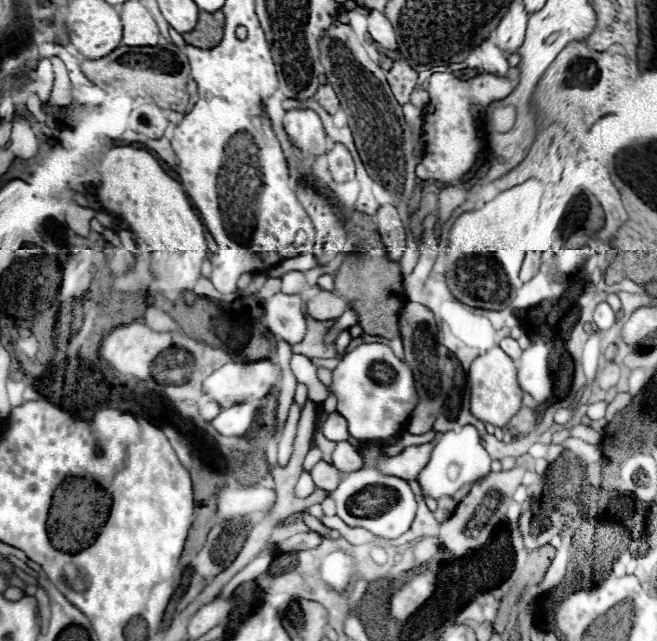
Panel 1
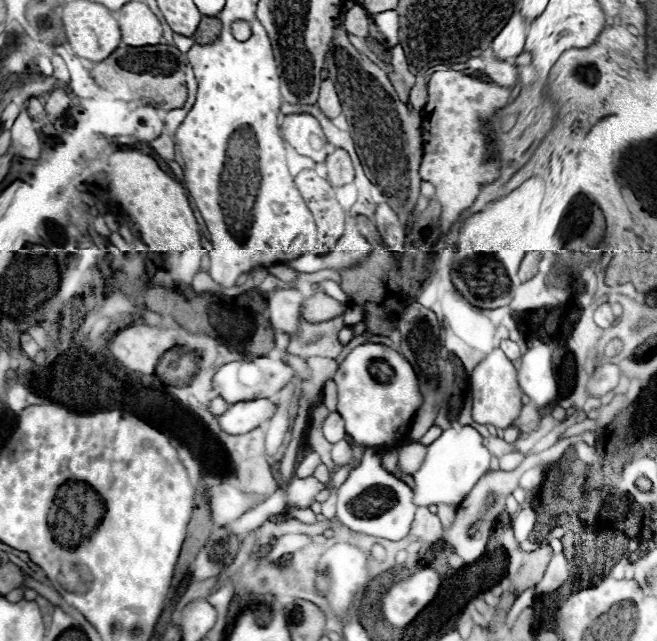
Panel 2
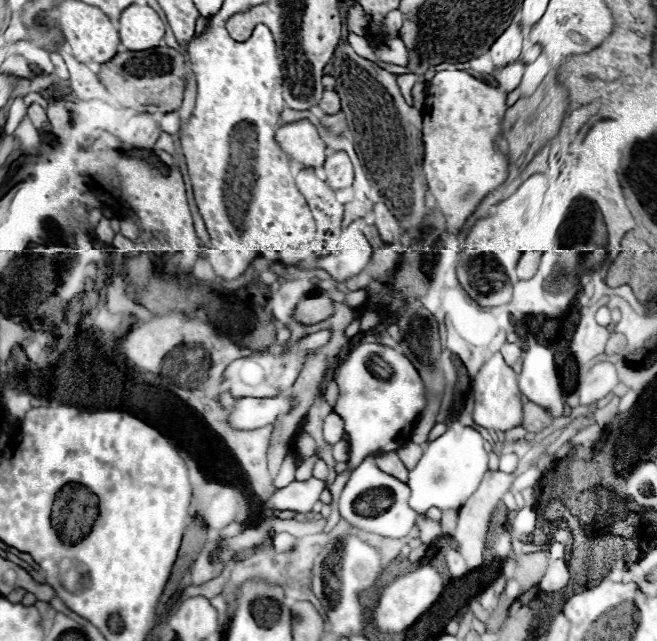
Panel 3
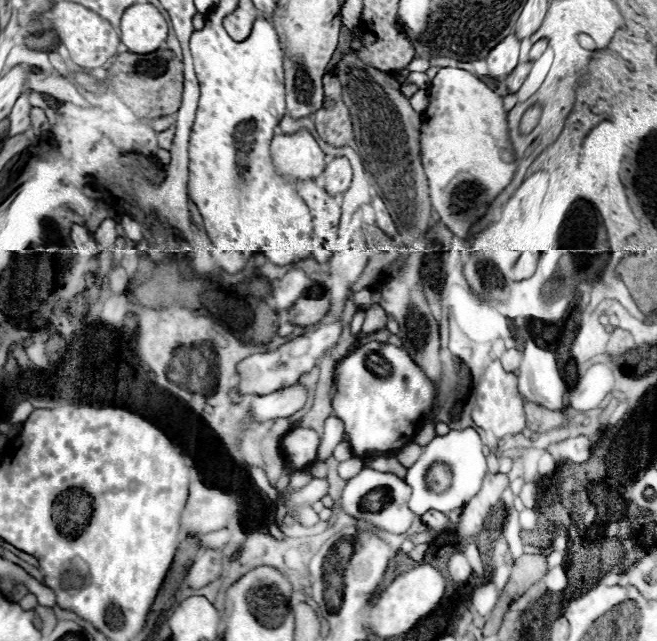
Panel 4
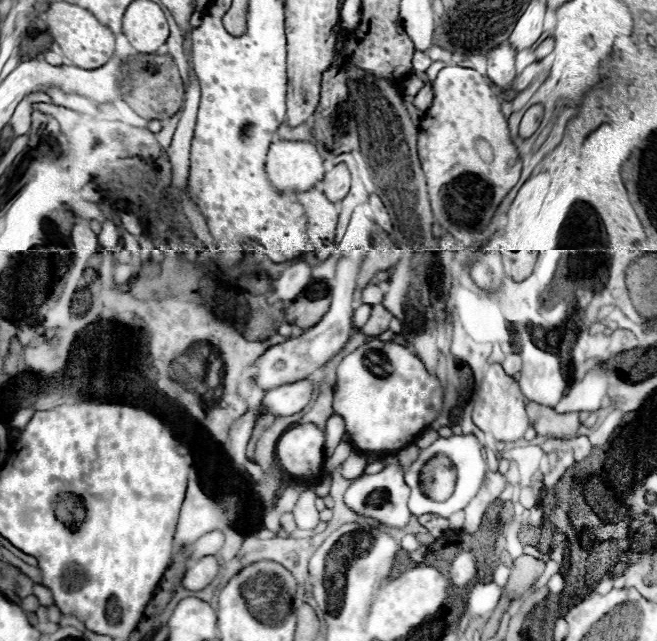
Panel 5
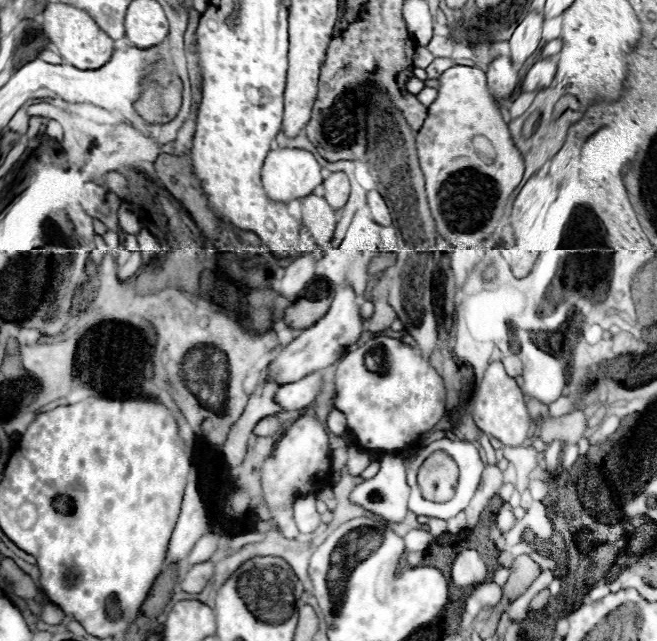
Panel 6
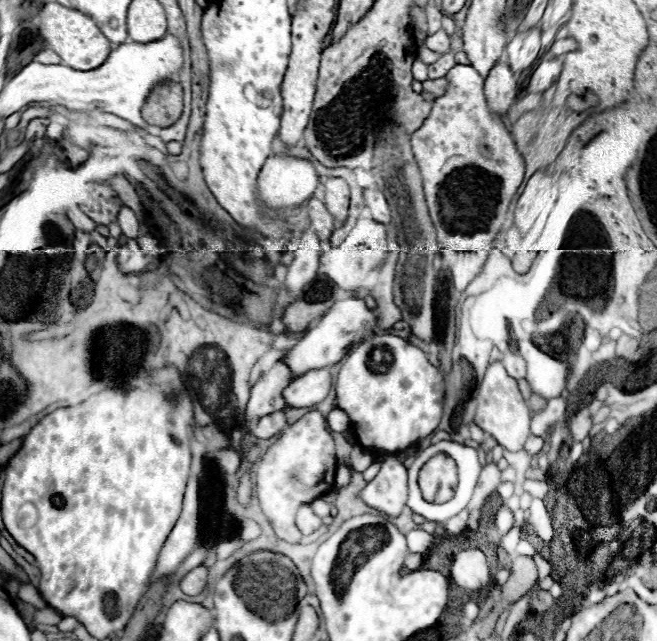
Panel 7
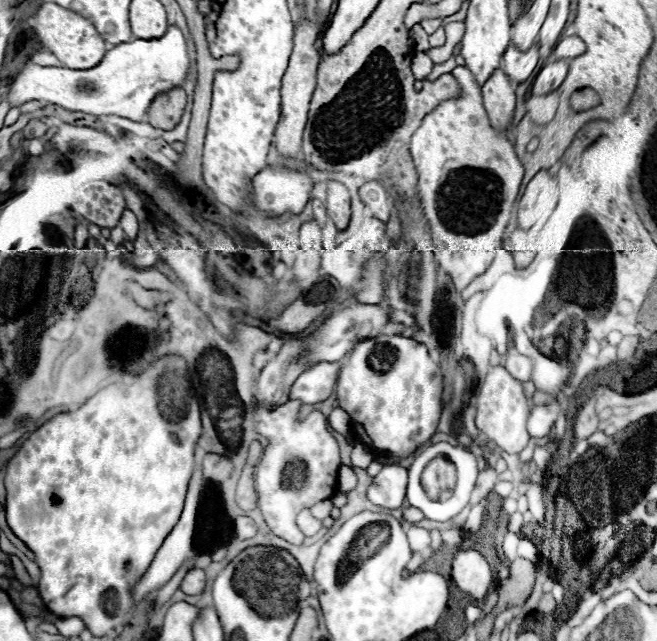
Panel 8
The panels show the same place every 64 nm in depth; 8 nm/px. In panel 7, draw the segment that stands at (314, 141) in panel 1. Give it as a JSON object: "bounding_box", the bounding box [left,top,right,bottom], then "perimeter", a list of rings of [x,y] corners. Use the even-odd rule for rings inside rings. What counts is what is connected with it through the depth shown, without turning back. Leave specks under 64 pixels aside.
{"bounding_box":[258,154,320,208],"perimeter":[[[270,154],[258,176],[260,198],[266,206],[288,208],[304,204],[320,184],[312,160]]]}

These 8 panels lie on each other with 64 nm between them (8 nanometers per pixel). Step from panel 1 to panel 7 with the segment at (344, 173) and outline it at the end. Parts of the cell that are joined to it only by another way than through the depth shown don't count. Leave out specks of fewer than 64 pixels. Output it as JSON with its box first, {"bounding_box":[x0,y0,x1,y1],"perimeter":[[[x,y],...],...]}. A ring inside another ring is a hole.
{"bounding_box":[324,178,350,224],"perimeter":[[[328,178],[324,186],[326,186],[324,202],[326,202],[330,214],[338,220],[338,224],[342,224],[348,216],[348,198],[350,198],[348,184],[342,178]]]}

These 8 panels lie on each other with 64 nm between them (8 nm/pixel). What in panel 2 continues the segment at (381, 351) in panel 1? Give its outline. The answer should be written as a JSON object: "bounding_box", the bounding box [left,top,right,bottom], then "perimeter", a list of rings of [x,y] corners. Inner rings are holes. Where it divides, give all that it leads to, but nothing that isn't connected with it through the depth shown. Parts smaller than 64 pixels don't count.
{"bounding_box":[334,344,420,460],"perimeter":[[[360,344],[334,374],[338,390],[338,414],[346,420],[346,432],[352,438],[354,458],[360,460],[366,448],[398,448],[408,438],[412,414],[420,408],[418,378],[410,362],[384,344]]]}

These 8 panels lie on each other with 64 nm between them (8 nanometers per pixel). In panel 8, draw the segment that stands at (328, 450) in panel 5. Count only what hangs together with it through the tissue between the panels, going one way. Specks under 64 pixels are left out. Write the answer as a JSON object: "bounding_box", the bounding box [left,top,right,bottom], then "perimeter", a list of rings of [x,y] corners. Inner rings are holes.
{"bounding_box":[328,408,350,434],"perimeter":[[[334,408],[334,410],[330,412],[328,424],[330,424],[336,432],[340,432],[340,434],[348,434],[348,430],[350,430],[350,418],[348,418],[348,414],[344,414],[344,410],[340,410],[340,408]]]}

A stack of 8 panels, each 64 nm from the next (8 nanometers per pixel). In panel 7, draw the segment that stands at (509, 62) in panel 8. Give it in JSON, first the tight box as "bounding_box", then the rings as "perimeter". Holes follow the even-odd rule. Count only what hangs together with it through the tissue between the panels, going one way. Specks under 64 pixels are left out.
{"bounding_box":[508,28,540,72],"perimeter":[[[540,28],[518,30],[508,42],[508,64],[514,72],[522,72],[534,64],[540,52]]]}

